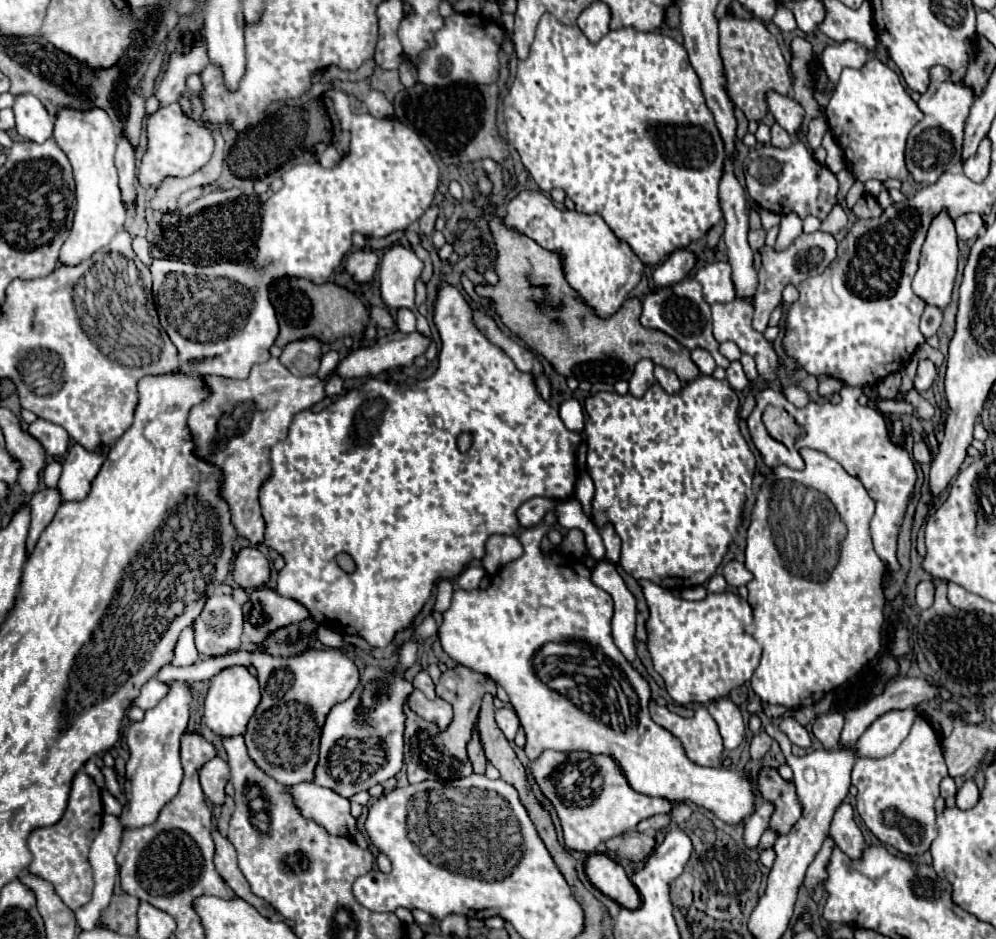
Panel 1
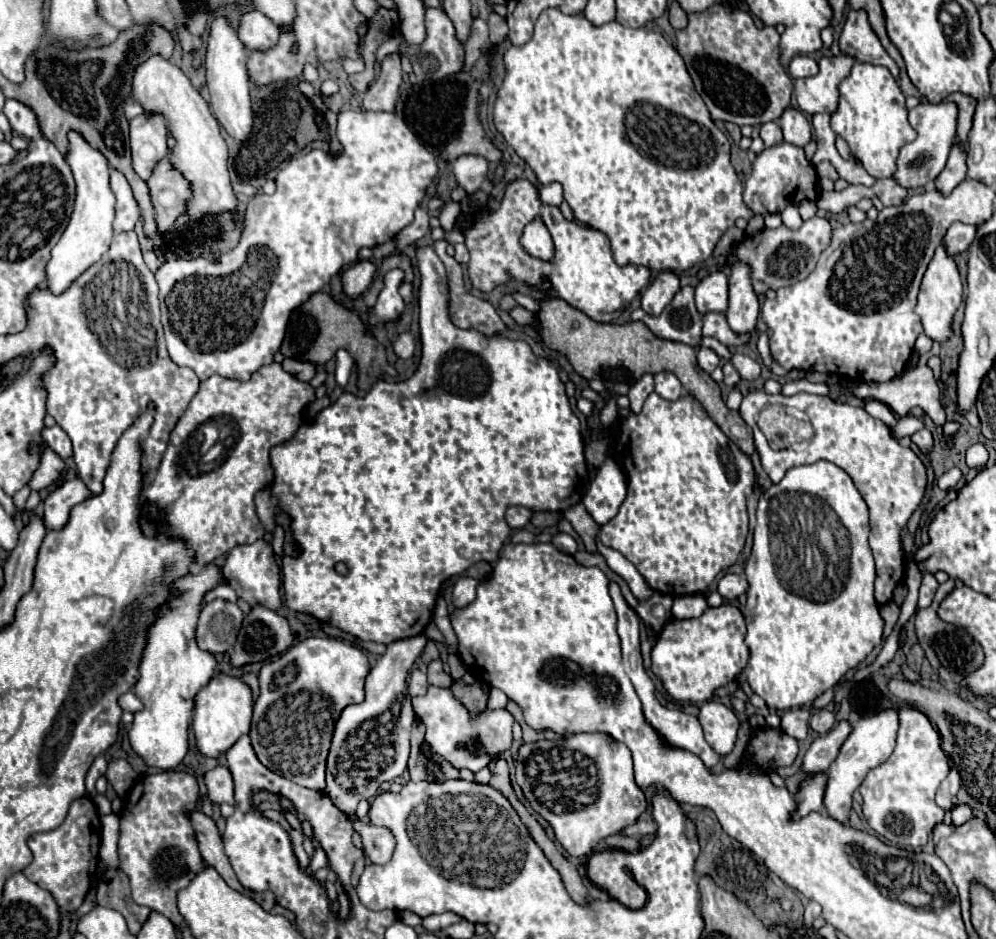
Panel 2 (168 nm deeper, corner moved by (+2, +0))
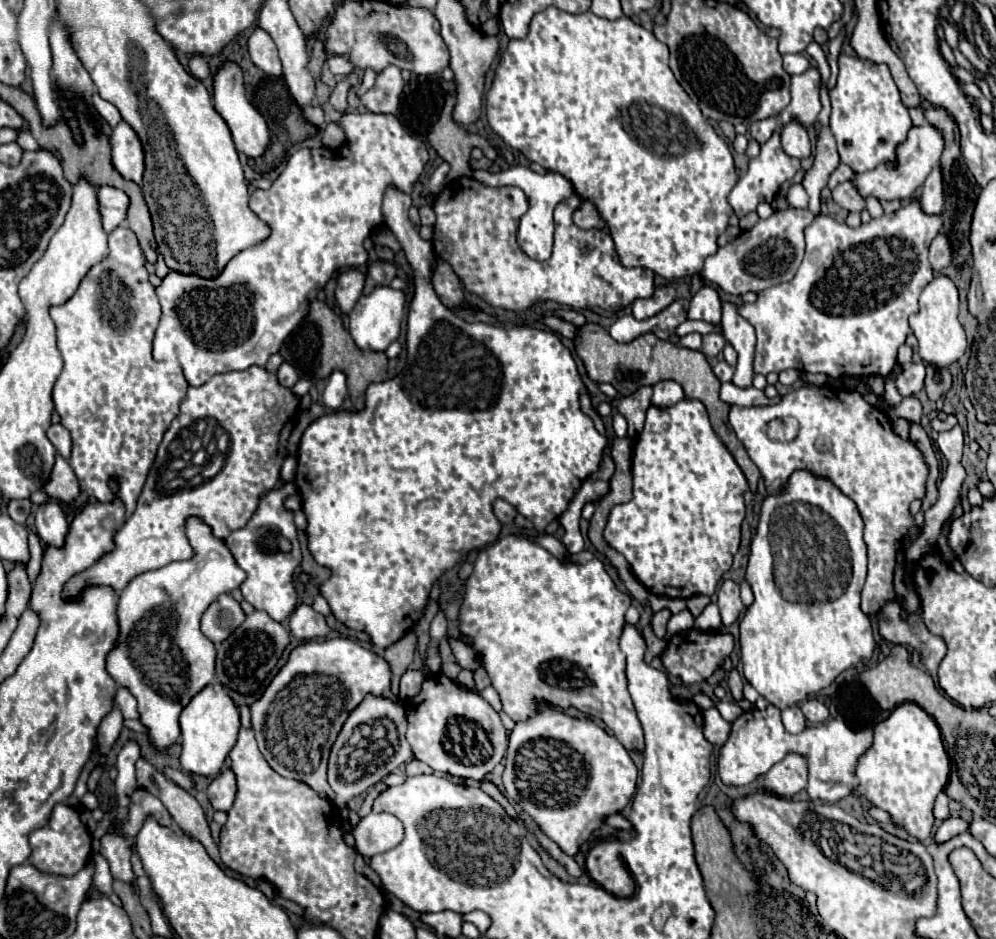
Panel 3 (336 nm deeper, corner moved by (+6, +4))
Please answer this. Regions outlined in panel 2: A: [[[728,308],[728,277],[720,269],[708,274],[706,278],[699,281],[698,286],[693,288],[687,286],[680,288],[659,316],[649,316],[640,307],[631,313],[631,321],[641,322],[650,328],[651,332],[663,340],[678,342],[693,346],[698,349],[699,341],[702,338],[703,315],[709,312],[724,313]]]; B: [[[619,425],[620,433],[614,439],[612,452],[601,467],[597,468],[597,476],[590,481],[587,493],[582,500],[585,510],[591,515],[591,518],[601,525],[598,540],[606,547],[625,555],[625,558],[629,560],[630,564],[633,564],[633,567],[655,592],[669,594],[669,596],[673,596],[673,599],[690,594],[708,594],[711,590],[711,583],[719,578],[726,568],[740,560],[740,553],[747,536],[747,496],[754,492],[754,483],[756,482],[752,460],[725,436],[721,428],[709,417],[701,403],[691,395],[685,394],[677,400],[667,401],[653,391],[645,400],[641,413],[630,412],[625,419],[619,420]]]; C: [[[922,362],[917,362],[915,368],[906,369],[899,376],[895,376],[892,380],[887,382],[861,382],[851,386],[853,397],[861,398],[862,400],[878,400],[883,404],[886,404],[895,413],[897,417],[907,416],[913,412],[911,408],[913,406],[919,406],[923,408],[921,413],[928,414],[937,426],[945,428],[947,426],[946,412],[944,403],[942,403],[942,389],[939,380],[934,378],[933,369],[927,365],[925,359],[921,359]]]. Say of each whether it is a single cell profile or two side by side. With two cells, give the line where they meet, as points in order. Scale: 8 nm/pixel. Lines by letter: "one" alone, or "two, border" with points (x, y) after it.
A: two, border (694, 288), (693, 298), (695, 306), (702, 315)
B: two, border (610, 454), (623, 470), (627, 479), (627, 487), (624, 499), (616, 513), (601, 525)
C: one

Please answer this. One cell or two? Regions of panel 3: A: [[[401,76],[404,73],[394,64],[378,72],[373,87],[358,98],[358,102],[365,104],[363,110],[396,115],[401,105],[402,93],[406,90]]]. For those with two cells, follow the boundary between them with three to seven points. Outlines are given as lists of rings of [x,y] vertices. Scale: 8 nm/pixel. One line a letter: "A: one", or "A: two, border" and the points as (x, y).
A: one

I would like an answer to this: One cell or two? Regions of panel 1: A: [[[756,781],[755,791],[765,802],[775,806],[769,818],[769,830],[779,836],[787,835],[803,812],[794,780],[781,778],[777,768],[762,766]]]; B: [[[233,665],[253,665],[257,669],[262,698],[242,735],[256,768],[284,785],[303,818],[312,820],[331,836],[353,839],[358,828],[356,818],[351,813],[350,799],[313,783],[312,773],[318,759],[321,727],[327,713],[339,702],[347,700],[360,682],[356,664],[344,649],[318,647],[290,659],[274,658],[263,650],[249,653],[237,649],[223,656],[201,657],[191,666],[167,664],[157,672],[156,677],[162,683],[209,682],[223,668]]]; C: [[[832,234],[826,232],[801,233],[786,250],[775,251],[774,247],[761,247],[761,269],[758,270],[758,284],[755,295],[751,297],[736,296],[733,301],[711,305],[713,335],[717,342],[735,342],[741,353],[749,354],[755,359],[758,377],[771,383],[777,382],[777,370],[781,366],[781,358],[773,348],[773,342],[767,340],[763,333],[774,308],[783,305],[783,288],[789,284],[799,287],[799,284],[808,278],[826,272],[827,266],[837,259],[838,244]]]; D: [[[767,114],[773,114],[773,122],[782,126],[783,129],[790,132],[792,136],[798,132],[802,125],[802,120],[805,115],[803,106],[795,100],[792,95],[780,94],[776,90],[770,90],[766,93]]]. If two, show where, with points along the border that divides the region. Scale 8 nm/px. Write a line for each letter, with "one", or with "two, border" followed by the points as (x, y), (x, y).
A: one
B: two, border (311, 781), (297, 782), (284, 785)
C: two, border (754, 296), (751, 325), (762, 333)
D: one

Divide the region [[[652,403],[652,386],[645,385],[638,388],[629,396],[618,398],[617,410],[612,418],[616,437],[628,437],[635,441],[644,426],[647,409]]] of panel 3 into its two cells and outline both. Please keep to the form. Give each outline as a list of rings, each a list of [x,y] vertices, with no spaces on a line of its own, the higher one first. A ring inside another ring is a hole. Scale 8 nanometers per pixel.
[[[652,386],[638,388],[629,396],[618,398],[617,410],[628,423],[628,438],[635,441],[644,426],[647,409],[652,403]]]
[[[615,414],[612,418],[613,429],[616,437],[628,437],[628,423],[627,419],[622,414]]]

